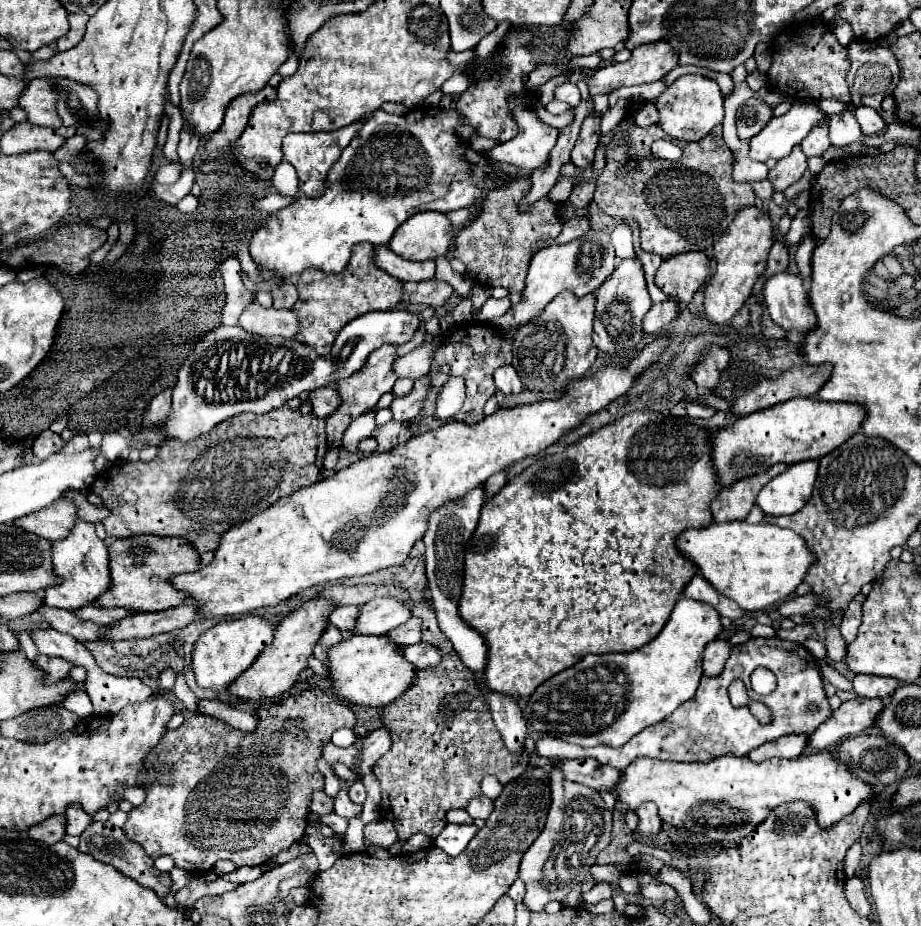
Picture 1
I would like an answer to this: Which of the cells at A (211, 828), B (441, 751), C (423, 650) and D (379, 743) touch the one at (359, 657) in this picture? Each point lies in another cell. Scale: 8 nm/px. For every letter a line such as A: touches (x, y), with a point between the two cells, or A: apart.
A: touches (340, 698)
B: touches (402, 692)
C: touches (406, 660)
D: apart

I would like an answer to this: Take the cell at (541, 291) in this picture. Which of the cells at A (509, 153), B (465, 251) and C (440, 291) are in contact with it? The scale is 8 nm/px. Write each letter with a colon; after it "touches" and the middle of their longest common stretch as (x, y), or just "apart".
A: apart
B: touches (527, 272)
C: apart

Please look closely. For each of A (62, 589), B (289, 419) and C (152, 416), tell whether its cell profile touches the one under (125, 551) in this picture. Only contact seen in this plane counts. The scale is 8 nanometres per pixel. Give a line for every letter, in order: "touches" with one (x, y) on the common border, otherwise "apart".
A: touches (108, 574)
B: touches (160, 536)
C: apart

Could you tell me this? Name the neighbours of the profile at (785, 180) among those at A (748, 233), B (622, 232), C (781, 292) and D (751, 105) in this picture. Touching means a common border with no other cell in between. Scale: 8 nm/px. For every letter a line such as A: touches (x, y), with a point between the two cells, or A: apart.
A: apart
B: apart
C: apart
D: apart

